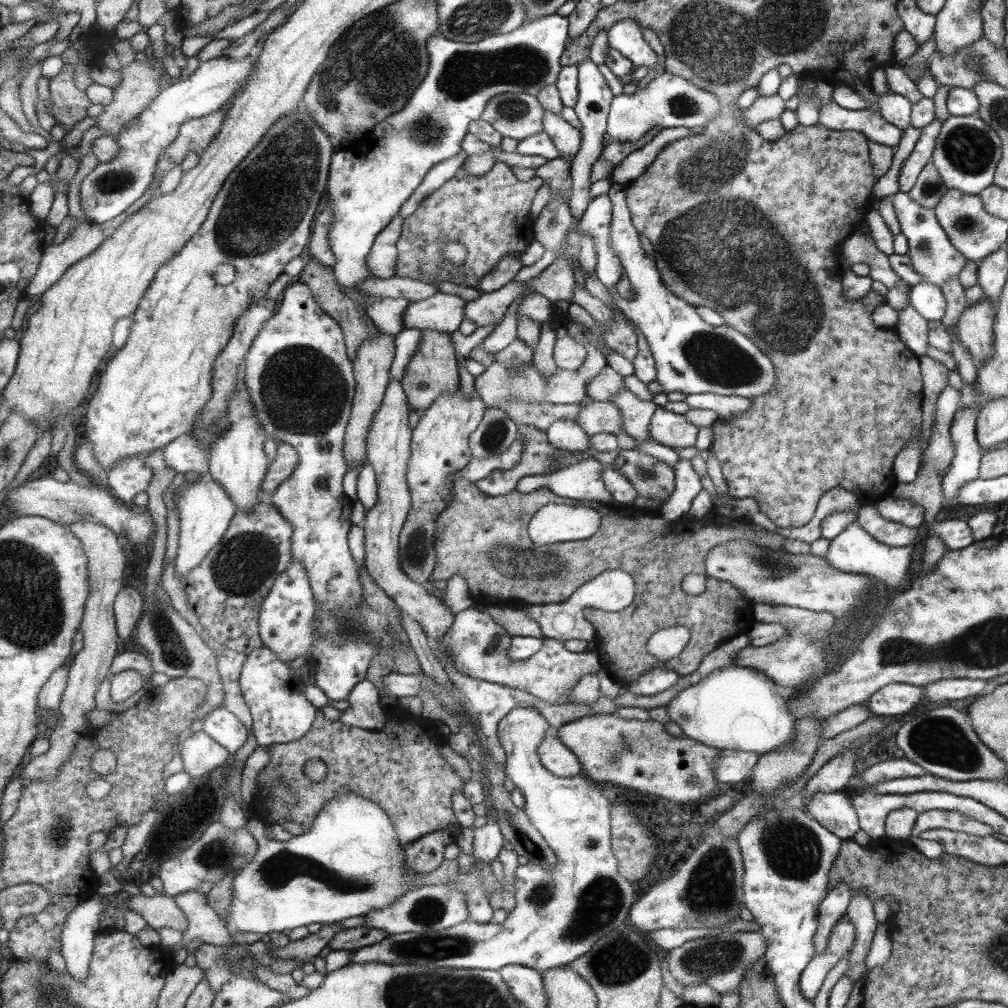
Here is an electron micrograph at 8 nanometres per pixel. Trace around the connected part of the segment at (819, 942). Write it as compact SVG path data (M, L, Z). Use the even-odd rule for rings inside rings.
M843 881L835 883L832 889L828 889L828 894L820 903L819 924L817 924L816 934L813 935L816 954L821 954L825 950L830 930L841 916L846 915L850 897L849 887Z

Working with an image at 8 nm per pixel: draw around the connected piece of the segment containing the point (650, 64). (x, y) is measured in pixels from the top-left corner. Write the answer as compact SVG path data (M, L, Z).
M621 19L606 30L609 47L617 50L635 66L644 66L652 71L660 58L643 37L643 29L633 19Z

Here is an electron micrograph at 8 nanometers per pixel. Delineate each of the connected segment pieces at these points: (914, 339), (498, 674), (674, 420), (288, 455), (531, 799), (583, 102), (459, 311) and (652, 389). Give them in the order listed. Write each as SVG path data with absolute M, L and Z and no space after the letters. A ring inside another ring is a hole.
M910 303L903 306L901 311L897 311L897 319L892 328L913 353L917 353L917 356L925 355L928 345L927 321L913 310Z
M473 607L455 614L455 619L442 640L429 641L439 658L449 659L463 674L496 685L511 686L528 692L545 704L565 704L570 690L585 674L596 674L603 666L598 652L569 652L563 641L544 638L543 646L527 660L514 661L508 657L512 636L486 611Z
M656 407L649 423L649 438L671 450L689 448L696 441L698 426L691 424L683 415Z
M278 442L275 452L275 459L268 466L260 486L264 496L275 491L284 480L288 480L299 460L296 450L289 444Z
M529 705L514 706L496 726L496 737L503 749L506 777L517 787L525 801L524 814L529 823L540 832L549 849L555 854L554 867L542 869L535 863L519 865L514 872L513 895L515 906L502 924L477 924L476 921L459 922L439 931L403 932L390 934L379 943L352 951L350 963L380 962L387 964L414 964L425 967L474 968L498 970L505 965L518 964L543 972L546 968L560 967L583 956L602 936L616 931L628 919L632 906L631 884L619 873L615 854L611 854L611 813L609 802L597 787L582 776L558 777L540 763L537 753L541 741L550 734L545 717Z
M587 58L576 65L577 76L579 77L577 80L579 92L576 104L572 110L580 122L581 140L579 150L574 154L568 166L571 194L567 200L567 204L572 218L580 218L591 199L589 194L589 170L591 170L591 166L595 164L595 160L601 154L605 140L603 136L606 132L605 118L607 118L609 111L609 102L613 98L611 92L609 92L609 88L607 88L607 84L605 84L605 80L603 80L603 76L599 74L599 70L597 70L597 66L593 64L592 60Z
M436 292L429 298L413 303L404 312L405 329L449 333L458 331L463 322L465 301L452 293Z
M623 314L622 316L623 319L627 319L627 321L629 321L629 327L633 329L633 333L635 333L635 337L637 337L638 354L635 356L635 359L632 360L633 376L646 385L649 393L663 393L661 386L654 380L655 362L651 356L646 340L643 338L643 334L637 330L635 323L631 322L627 316Z

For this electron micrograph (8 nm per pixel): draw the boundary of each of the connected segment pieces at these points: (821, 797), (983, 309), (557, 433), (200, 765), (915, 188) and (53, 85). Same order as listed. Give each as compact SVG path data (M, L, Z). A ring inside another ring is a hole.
M845 791L817 793L807 801L807 813L842 841L851 839L860 829L856 810Z
M984 296L973 306L967 306L956 323L959 345L977 363L988 360L993 352L993 322L995 312Z
M556 420L546 430L549 445L569 453L587 452L587 433L573 420Z
M195 731L191 737L183 741L179 754L182 769L190 777L199 777L211 770L219 768L231 760L228 749L217 744L207 733Z
M929 161L921 169L916 182L913 183L911 190L907 193L917 204L933 209L947 190L945 183L941 180L931 161Z
M63 64L59 73L49 78L49 92L49 100L53 104L51 114L66 132L71 132L72 126L89 116L85 113L91 99L76 85L76 68L73 65Z

